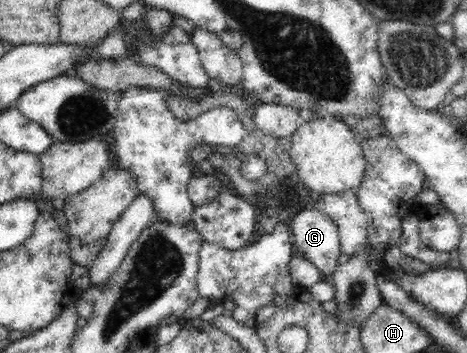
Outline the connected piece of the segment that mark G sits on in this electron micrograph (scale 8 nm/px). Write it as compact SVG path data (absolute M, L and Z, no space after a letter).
M312 207L303 209L298 215L295 215L292 223L289 224L289 228L291 229L291 238L295 252L311 261L318 270L330 278L340 265L338 257L342 254L338 226L319 209Z

